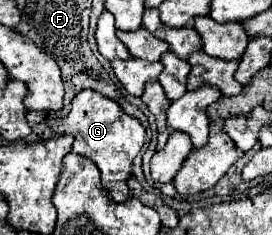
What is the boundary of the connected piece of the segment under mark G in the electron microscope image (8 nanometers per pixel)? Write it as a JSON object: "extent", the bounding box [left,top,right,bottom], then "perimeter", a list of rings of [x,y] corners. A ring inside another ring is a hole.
{"extent":[49,90,145,202],"perimeter":[[[83,90],[73,98],[69,114],[61,120],[53,120],[49,126],[57,136],[63,136],[63,134],[75,136],[73,152],[97,164],[101,172],[103,188],[109,192],[109,196],[115,202],[125,202],[129,198],[127,180],[131,176],[131,164],[145,140],[145,128],[137,118],[127,116],[121,110],[121,106],[111,98],[105,98],[95,90]]]}

